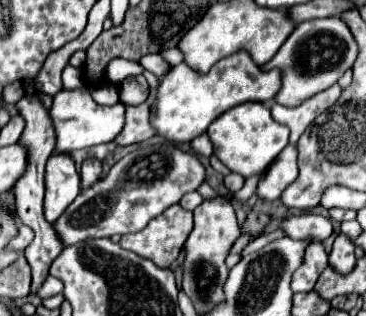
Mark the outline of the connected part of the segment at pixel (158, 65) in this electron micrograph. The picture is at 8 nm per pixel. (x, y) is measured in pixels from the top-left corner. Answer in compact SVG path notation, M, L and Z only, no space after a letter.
M145 55L145 57L141 57L139 63L141 63L141 67L145 67L147 71L151 71L157 77L161 77L165 71L169 71L169 65L161 59L161 55Z

